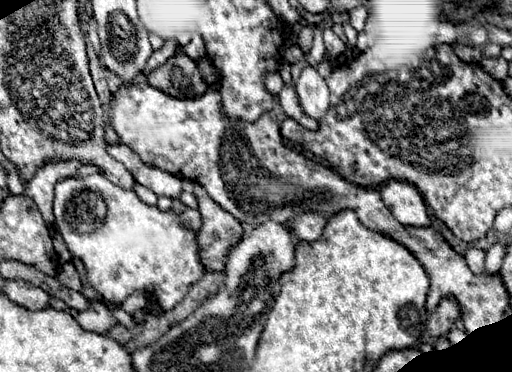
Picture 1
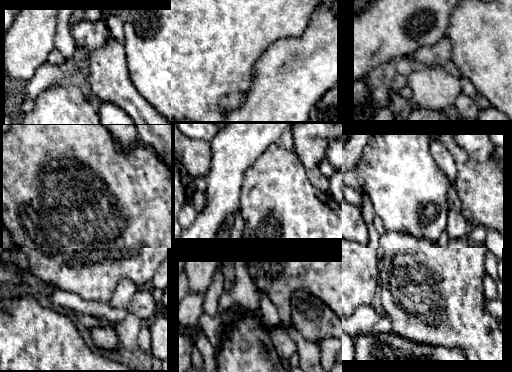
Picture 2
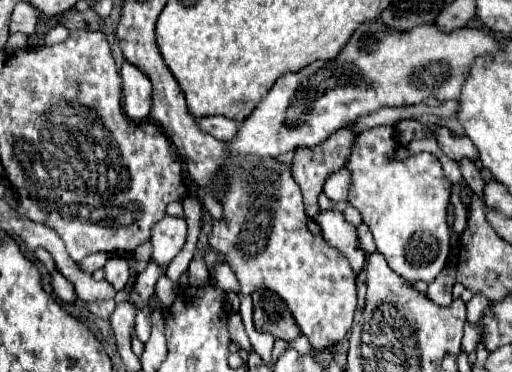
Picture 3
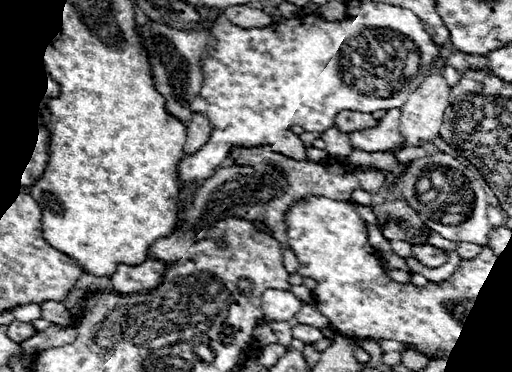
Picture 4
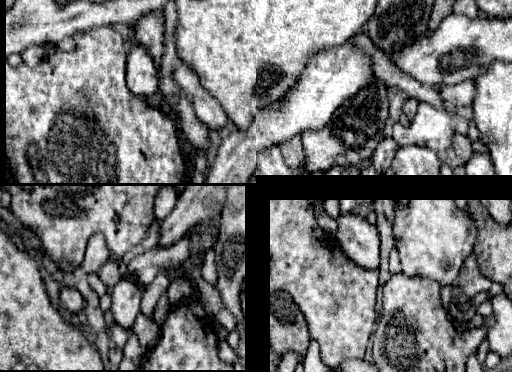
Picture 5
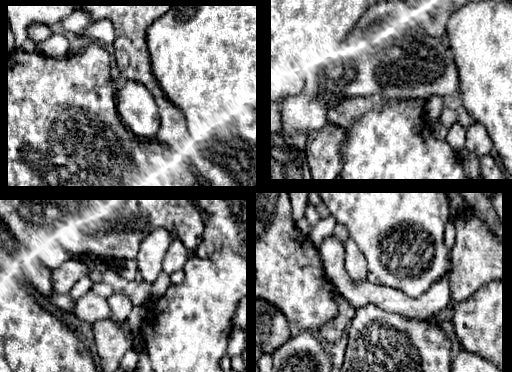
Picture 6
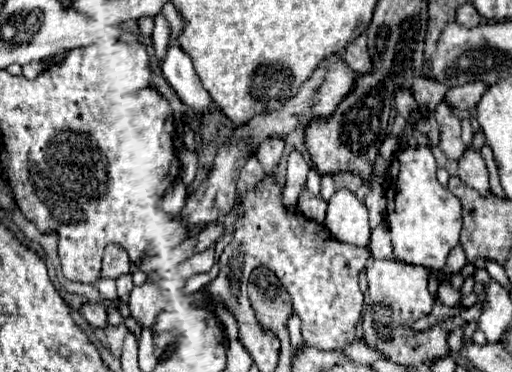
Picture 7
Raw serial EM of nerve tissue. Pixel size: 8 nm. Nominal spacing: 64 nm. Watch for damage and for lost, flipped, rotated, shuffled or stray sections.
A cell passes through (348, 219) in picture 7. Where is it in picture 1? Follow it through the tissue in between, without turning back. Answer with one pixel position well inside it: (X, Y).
(163, 184)

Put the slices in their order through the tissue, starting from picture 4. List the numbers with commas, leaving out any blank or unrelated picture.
4, 6, 1, 3, 2, 5, 7

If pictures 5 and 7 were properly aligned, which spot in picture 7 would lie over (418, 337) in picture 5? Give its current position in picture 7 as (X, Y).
(403, 317)

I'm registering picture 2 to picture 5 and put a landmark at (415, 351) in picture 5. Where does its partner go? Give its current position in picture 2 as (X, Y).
(426, 281)

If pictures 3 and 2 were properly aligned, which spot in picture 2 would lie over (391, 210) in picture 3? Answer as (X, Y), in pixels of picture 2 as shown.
(383, 184)

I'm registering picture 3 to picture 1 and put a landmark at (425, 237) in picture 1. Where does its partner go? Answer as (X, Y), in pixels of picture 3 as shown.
(134, 58)

